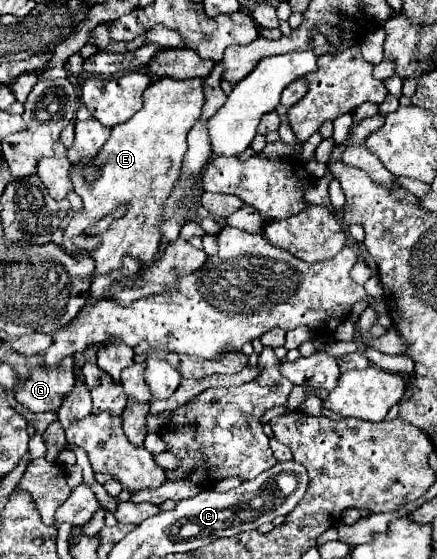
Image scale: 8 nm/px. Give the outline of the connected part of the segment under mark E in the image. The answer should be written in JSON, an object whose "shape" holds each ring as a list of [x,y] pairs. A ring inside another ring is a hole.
{"shape":[[[159,79],[145,91],[145,105],[123,125],[115,125],[109,141],[99,151],[97,159],[81,161],[73,165],[73,185],[77,195],[83,199],[83,211],[75,213],[65,229],[63,249],[71,255],[77,253],[77,247],[71,243],[75,235],[83,235],[85,229],[121,205],[127,205],[125,217],[111,223],[111,227],[97,235],[101,245],[89,255],[95,259],[95,275],[109,273],[121,267],[123,255],[133,255],[143,261],[143,265],[153,263],[161,233],[157,227],[163,217],[163,203],[173,191],[175,181],[181,173],[181,161],[187,151],[187,133],[201,117],[201,107],[205,103],[203,79]]]}

